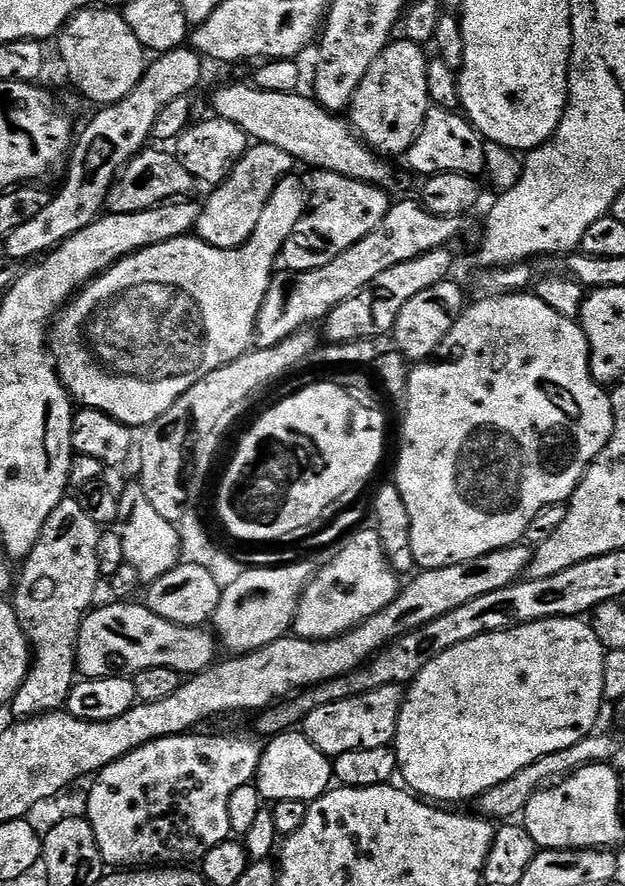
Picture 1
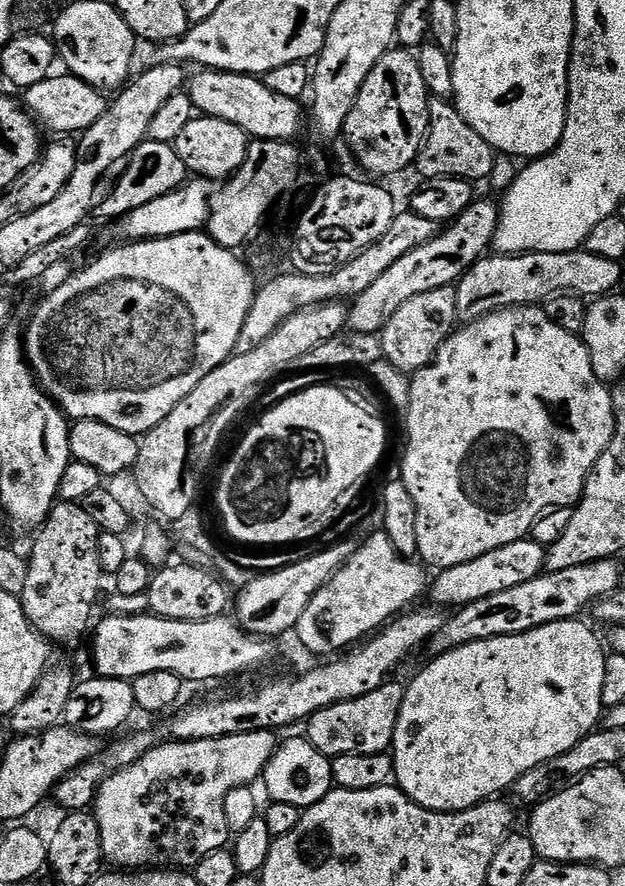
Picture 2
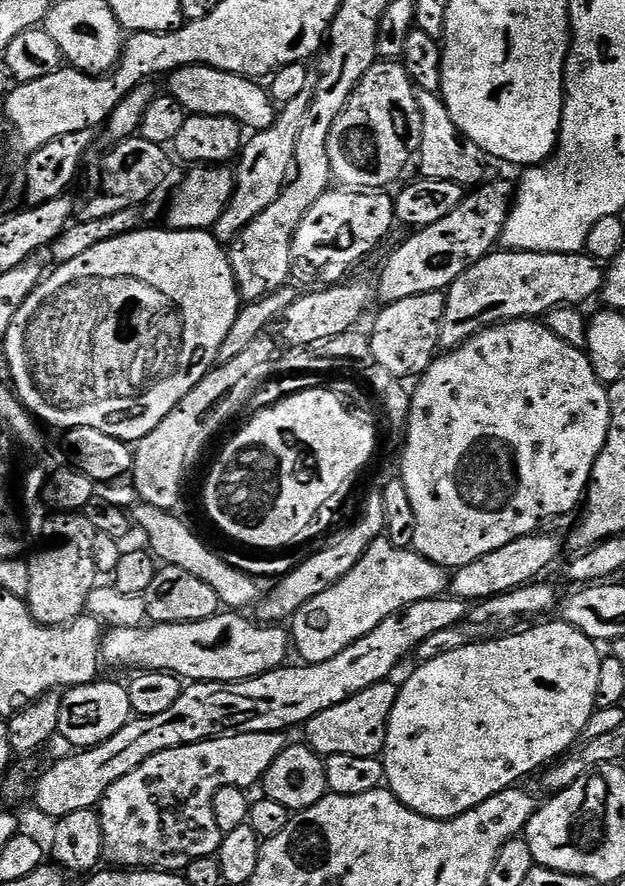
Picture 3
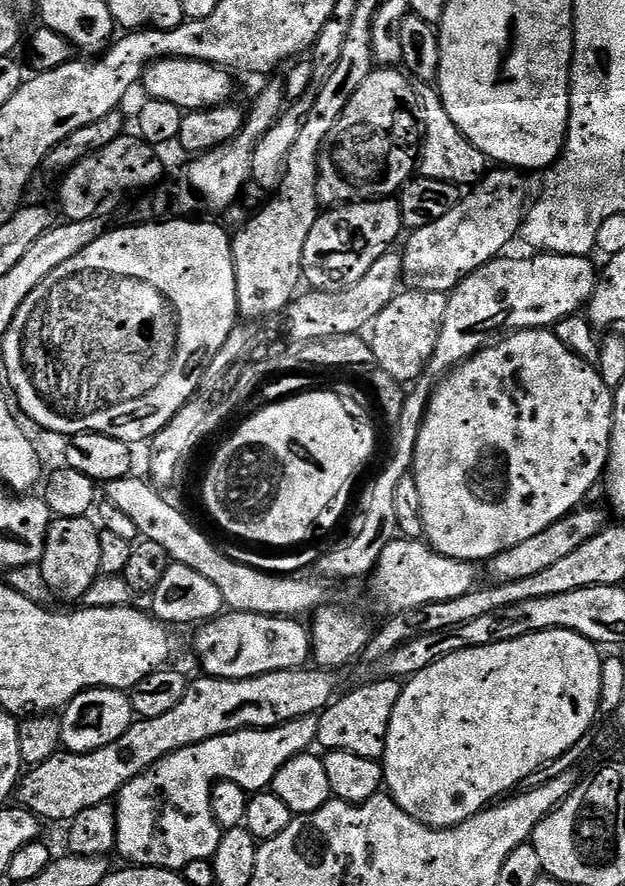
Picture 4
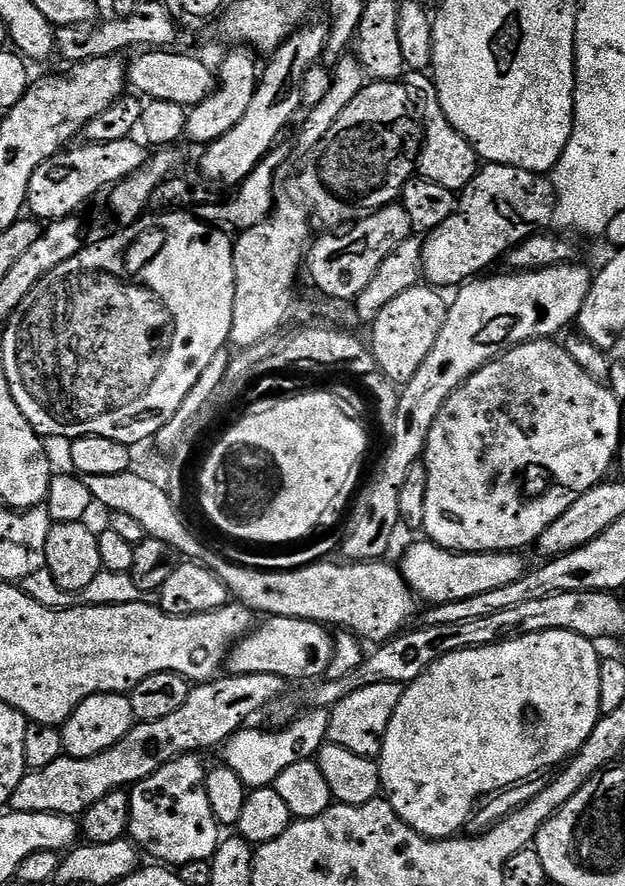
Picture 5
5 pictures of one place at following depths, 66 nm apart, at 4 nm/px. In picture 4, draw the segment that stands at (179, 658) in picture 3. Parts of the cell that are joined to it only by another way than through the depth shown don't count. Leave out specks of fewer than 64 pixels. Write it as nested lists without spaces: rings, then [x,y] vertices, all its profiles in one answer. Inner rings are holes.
[[[225,611],[197,631],[201,632],[196,636],[196,652],[203,671],[219,680],[245,680],[305,667],[313,655],[312,638],[309,629],[300,623],[296,618]]]

